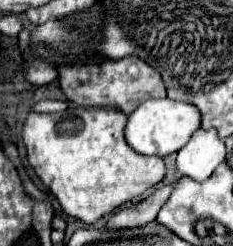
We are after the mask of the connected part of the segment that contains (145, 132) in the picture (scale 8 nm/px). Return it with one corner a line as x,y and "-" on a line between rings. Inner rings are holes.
170,98
146,100
130,116
126,124
126,142
146,156
168,156
186,146
192,134
200,128
200,110
188,102
176,102

